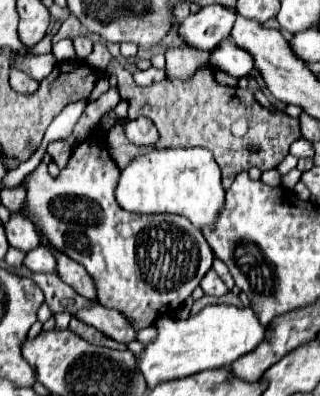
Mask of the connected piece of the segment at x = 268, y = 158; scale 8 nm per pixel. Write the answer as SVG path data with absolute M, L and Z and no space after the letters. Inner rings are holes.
M113 59L105 69L105 75L111 73L117 75L121 99L129 101L127 117L133 119L143 115L157 125L161 139L156 147L207 147L215 155L217 165L221 167L225 189L241 171L247 171L251 167L259 167L261 171L277 167L287 155L289 145L301 137L299 119L283 111L269 111L255 99L255 93L261 91L255 77L247 77L247 89L225 87L215 81L211 67L201 67L189 81L165 79L149 87L137 87L133 75L117 59ZM235 121L243 121L245 125L243 131L239 131L237 135L233 135L231 131L231 125ZM253 147L257 147L257 151L253 151Z

